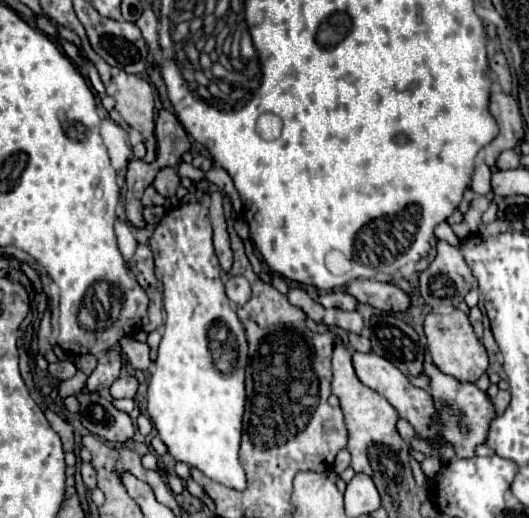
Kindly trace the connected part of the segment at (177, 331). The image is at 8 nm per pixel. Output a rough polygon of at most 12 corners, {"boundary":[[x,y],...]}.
{"boundary":[[209,210],[149,246],[165,328],[147,412],[169,454],[245,490],[247,340]]}

